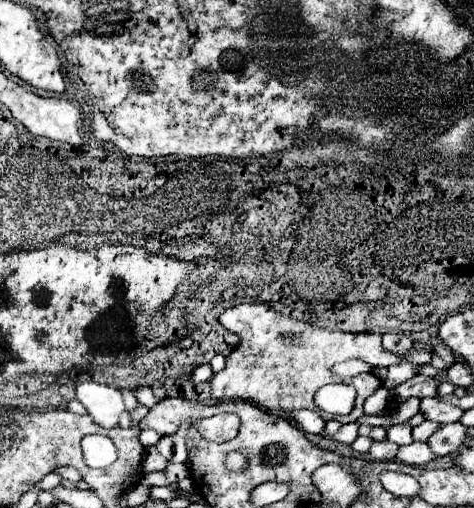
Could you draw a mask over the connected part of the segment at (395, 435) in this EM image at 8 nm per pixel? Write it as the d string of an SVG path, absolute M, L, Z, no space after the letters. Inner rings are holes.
M401 423L401 425L393 425L387 429L387 439L397 443L397 445L409 445L413 441L411 437L411 427Z

